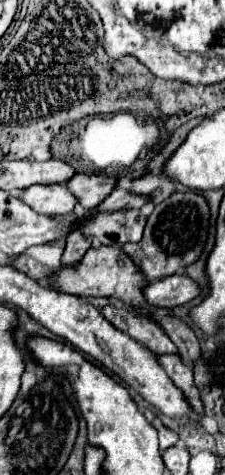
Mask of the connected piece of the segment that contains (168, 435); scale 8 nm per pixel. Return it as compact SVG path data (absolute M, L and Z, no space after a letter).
M154 418L154 428L158 430L158 434L160 434L160 450L164 452L164 450L168 450L170 446L176 446L178 444L178 434L174 432L174 430L170 430L170 428L166 428L162 422L160 422L160 418Z

